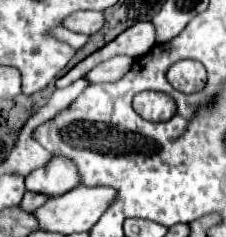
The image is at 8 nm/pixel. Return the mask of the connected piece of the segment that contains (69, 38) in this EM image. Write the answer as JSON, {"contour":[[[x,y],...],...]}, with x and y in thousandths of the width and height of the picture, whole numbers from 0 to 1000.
{"contour":[[[301,118],[239,127],[239,143],[248,143],[248,160],[283,160],[283,177],[301,177],[310,194],[327,194],[336,211],[345,211],[345,203],[363,203],[363,194],[372,194],[372,186],[398,169],[398,152],[372,152],[372,143],[319,135],[319,127],[301,127]]]}

